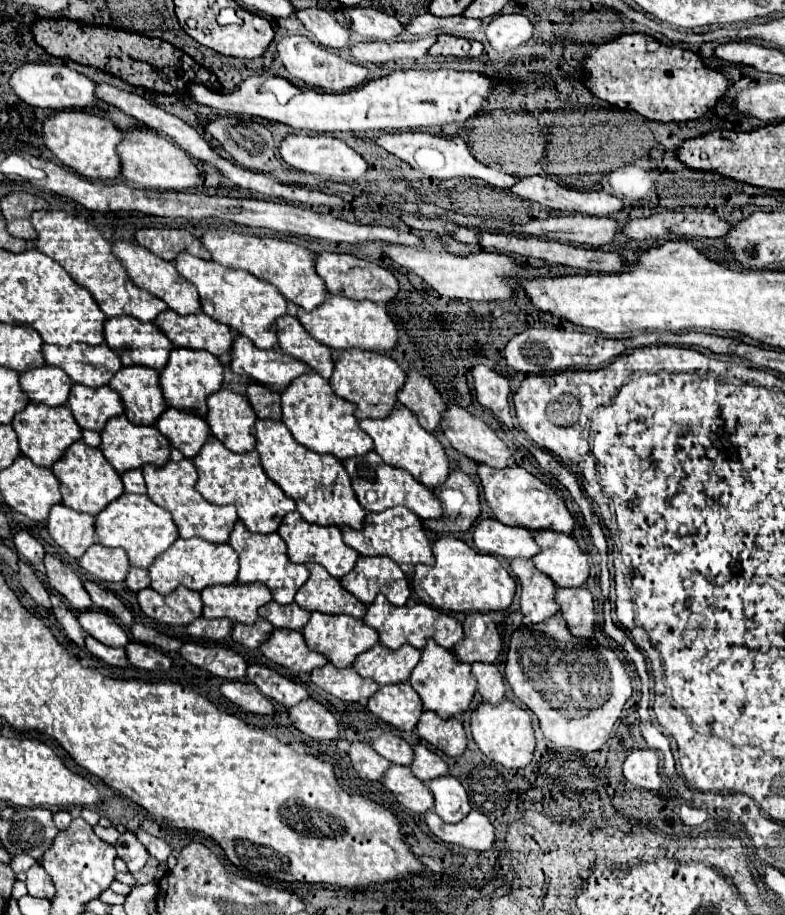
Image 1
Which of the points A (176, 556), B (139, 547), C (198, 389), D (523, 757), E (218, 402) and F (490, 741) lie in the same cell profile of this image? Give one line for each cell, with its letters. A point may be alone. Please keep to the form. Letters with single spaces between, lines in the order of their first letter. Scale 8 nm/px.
A
B
C
D F
E

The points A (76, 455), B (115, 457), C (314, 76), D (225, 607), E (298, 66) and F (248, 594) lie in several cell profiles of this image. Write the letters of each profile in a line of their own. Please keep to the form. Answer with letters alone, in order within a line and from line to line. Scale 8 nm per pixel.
A
B
C E
D F

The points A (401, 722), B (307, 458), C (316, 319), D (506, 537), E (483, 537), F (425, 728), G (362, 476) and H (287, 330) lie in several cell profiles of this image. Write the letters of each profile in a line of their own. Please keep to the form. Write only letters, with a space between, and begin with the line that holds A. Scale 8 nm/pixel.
A
B
C
D E
F
G
H

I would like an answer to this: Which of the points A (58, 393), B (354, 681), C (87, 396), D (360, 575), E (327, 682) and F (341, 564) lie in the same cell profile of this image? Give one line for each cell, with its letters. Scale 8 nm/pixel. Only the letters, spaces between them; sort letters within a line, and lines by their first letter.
A
B E
C
D
F

